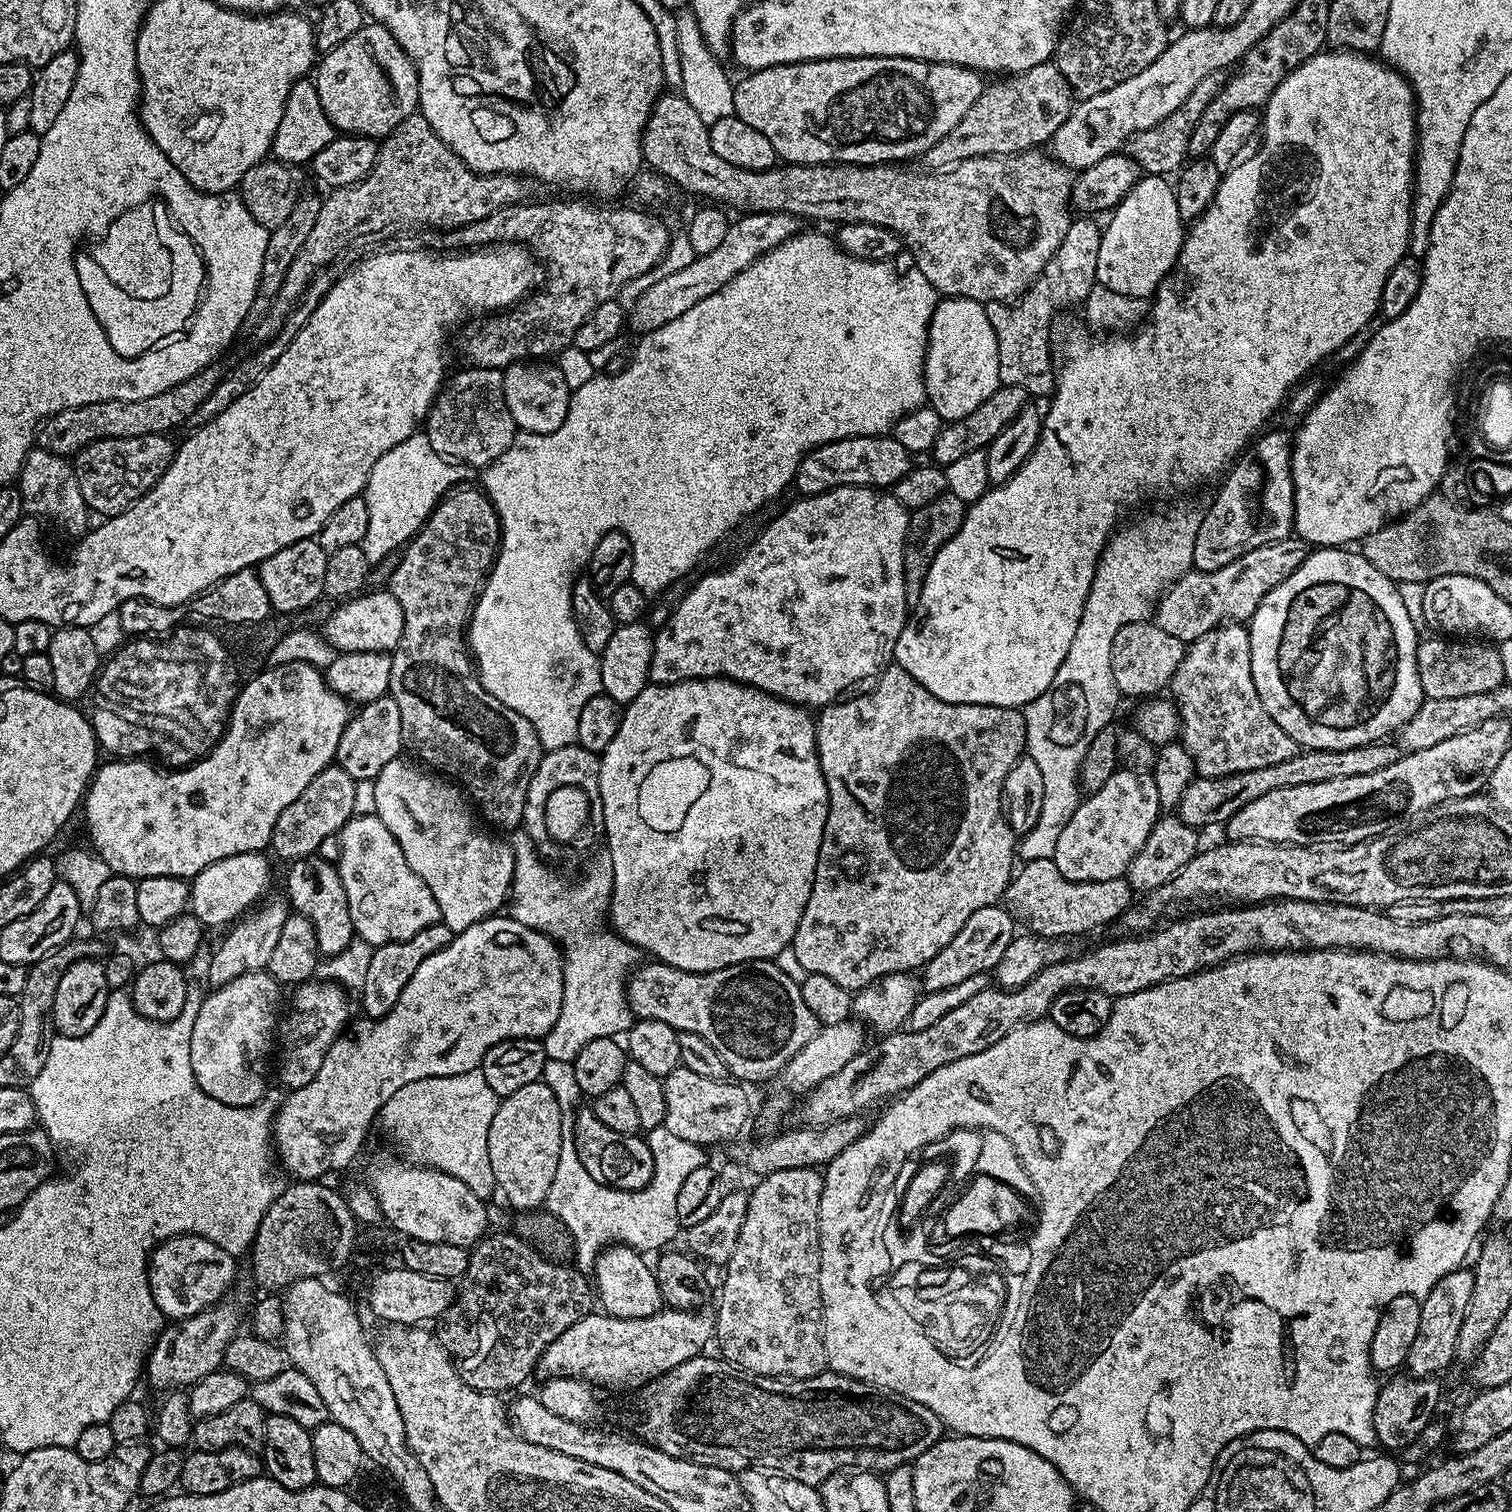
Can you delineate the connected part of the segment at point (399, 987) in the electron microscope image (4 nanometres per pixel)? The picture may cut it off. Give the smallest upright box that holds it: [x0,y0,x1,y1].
[358,922,453,1020]

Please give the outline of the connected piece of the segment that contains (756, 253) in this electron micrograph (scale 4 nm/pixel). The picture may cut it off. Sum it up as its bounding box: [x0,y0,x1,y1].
[626,212,802,334]

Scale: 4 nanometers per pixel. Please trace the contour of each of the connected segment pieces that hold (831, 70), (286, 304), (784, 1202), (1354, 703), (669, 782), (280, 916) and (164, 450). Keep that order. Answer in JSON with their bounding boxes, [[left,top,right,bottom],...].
[[732,56,986,164],[254,114,538,342],[714,1168,825,1378],[1247,546,1426,750],[600,676,828,972],[208,895,290,988],[71,434,174,516]]

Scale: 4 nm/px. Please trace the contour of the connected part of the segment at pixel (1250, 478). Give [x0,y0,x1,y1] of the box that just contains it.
[1192,431,1294,572]

